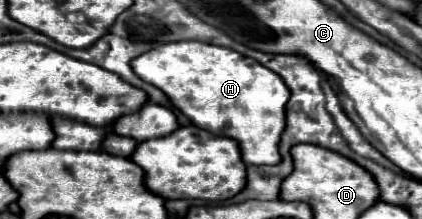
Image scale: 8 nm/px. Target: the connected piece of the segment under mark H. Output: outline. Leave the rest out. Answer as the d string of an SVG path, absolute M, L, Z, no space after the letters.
M183 40L169 42L137 56L137 60L133 60L133 72L147 84L163 90L173 106L193 124L237 140L245 164L263 166L281 162L277 144L285 128L289 88L281 76L253 58L245 58L231 48Z

